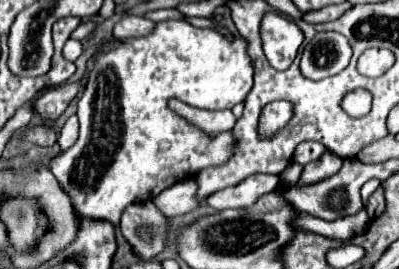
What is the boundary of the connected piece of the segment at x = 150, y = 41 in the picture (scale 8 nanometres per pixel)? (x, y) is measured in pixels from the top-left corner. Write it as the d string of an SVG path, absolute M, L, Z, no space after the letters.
M158 22L148 36L118 40L118 46L108 52L102 50L106 42L110 40L104 40L98 46L94 68L88 74L84 94L78 102L80 138L72 148L60 152L52 160L50 170L60 182L62 190L72 198L74 212L80 218L100 218L118 224L120 214L128 204L146 202L174 182L194 176L200 168L228 160L234 146L232 132L208 138L198 132L198 128L190 128L188 122L182 122L182 118L174 116L168 110L168 100L176 98L204 110L234 108L234 104L244 102L252 90L252 66L244 50L246 42L240 36L234 42L228 42L218 32L198 30L188 22Z

